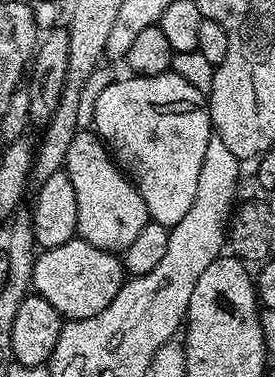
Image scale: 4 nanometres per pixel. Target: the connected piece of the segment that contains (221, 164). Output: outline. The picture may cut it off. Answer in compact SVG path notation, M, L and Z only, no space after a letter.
M211 137L209 148L205 148L205 160L201 164L201 176L197 180L197 196L193 200L193 208L185 212L185 220L170 227L167 250L185 256L195 278L199 278L201 272L205 272L205 268L209 268L209 264L213 264L224 253L229 219L237 202L235 185L239 182L239 166L241 159L233 156L233 152L225 148L225 143L219 137Z

